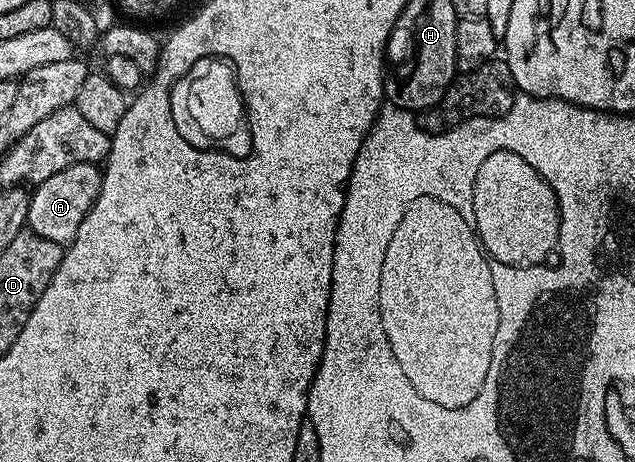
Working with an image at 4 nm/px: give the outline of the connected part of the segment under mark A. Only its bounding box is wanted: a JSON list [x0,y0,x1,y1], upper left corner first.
[27,164,103,246]

